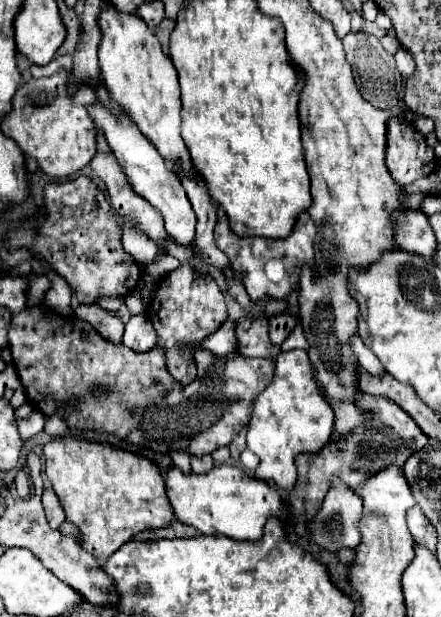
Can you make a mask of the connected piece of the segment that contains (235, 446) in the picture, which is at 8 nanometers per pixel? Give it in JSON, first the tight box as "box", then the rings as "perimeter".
{"box":[230,427,248,461],"perimeter":[[[244,427],[244,429],[234,437],[234,441],[230,443],[230,455],[232,455],[234,461],[238,461],[238,459],[240,459],[240,453],[246,449],[246,433],[248,433],[248,429]]]}

